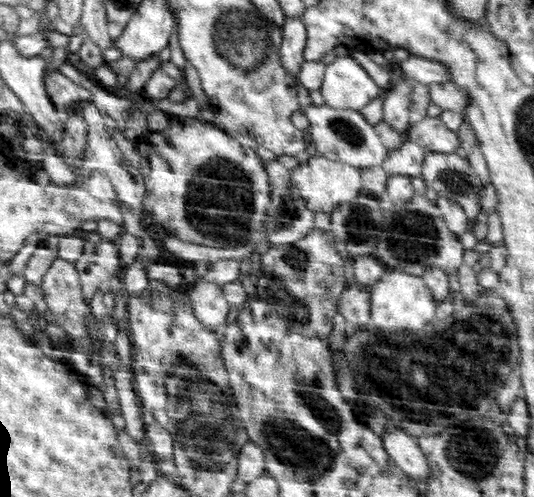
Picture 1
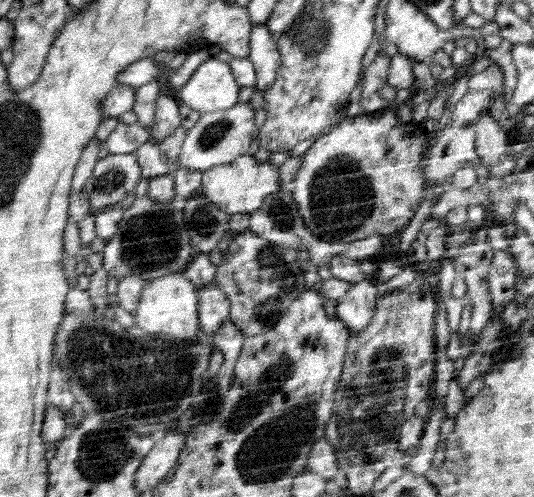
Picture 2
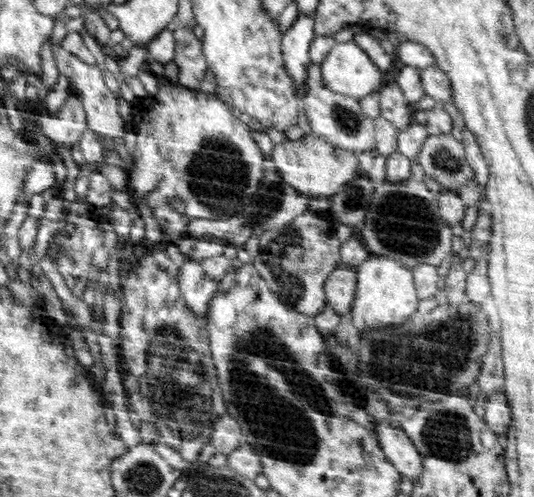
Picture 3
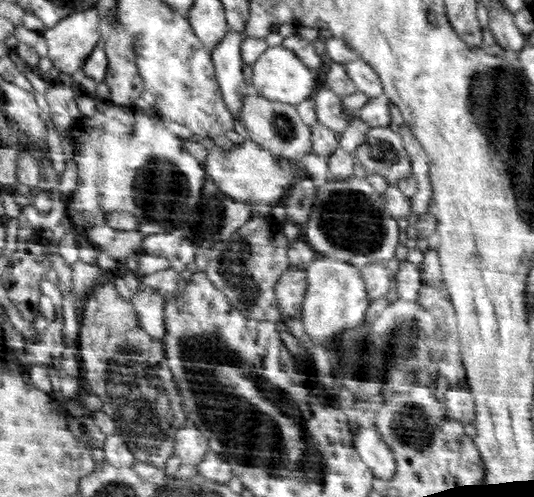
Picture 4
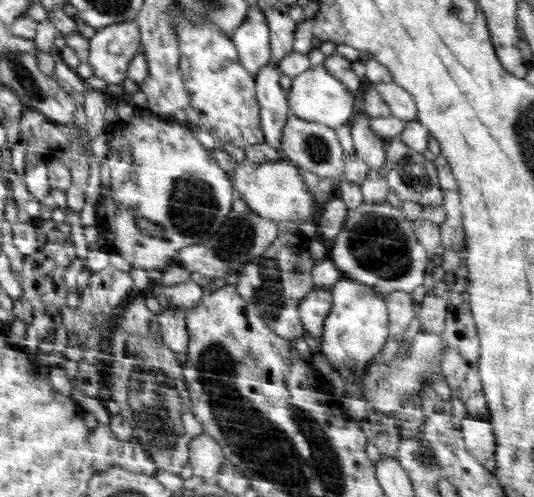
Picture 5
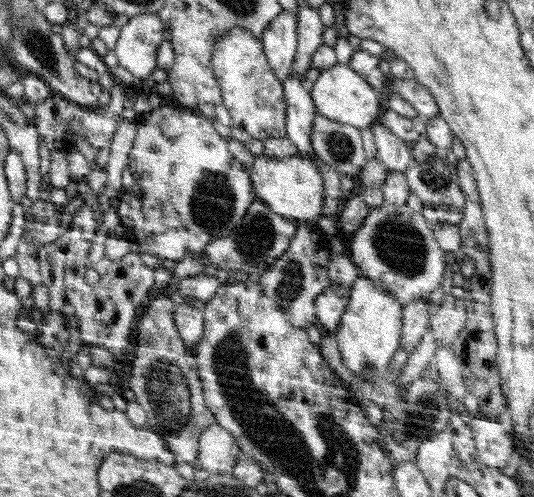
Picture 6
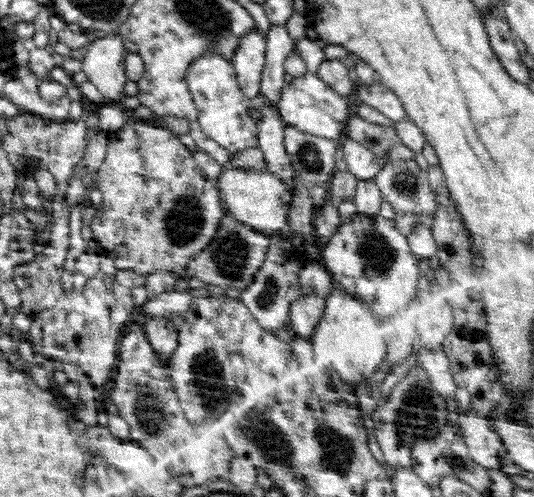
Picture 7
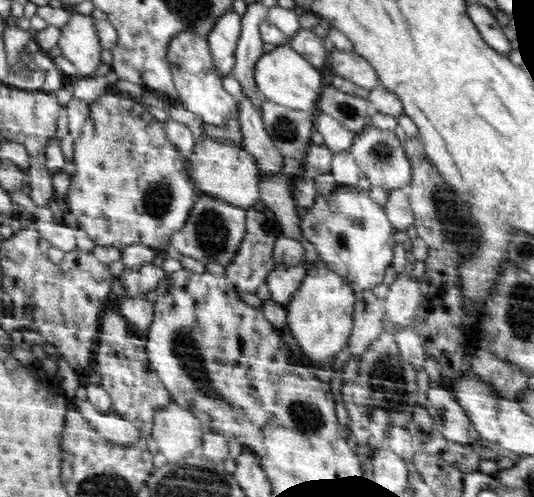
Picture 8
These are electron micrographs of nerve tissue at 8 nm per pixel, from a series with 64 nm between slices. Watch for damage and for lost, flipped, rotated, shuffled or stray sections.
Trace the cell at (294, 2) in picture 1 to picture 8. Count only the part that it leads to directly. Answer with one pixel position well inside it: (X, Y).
(250, 48)

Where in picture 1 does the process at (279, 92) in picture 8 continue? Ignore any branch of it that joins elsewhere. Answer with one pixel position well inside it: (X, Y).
(346, 85)

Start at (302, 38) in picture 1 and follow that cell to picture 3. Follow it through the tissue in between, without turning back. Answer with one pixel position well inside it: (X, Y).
(297, 43)

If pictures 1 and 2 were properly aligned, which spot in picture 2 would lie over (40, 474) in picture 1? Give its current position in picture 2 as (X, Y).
(531, 462)

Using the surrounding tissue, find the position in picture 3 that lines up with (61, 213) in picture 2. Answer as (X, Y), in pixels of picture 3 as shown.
(497, 197)

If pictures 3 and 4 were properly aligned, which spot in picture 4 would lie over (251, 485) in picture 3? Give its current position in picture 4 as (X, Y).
(222, 494)

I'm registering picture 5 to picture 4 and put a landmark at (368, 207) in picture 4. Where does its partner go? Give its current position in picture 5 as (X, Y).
(399, 231)

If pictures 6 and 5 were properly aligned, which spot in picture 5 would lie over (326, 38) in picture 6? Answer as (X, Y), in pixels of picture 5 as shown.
(299, 43)

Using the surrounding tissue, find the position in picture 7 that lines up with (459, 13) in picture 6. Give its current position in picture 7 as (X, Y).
(426, 16)

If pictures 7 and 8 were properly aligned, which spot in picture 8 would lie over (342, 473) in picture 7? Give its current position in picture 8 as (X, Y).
(312, 447)

